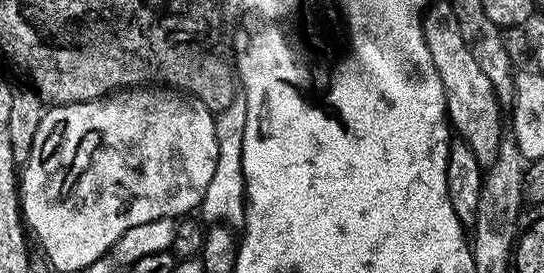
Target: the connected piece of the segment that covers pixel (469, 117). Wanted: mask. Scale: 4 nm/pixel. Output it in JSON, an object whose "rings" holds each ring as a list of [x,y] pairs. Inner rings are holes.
{"rings":[[[446,20],[438,29],[433,29],[429,37],[430,52],[434,55],[434,65],[440,74],[440,82],[446,95],[446,115],[453,131],[472,150],[479,163],[489,166],[497,156],[498,147],[504,133],[500,99],[494,93],[493,82],[480,68],[474,53],[474,45],[467,30],[461,23]]]}

